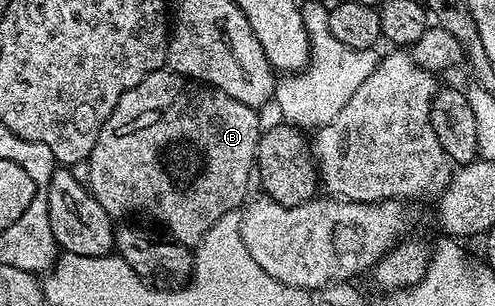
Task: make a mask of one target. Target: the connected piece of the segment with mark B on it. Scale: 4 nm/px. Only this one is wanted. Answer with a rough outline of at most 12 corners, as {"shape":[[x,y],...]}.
{"shape":[[173,70],[88,161],[111,218],[196,246],[247,199],[259,113]]}

